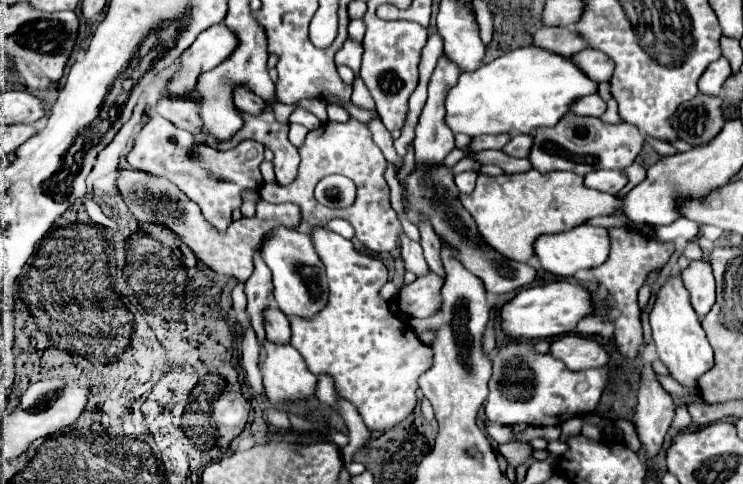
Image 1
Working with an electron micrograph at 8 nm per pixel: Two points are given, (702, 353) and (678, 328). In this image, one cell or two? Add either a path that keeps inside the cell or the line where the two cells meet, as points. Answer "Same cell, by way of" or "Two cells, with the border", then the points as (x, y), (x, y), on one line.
Same cell, by way of (698, 354)

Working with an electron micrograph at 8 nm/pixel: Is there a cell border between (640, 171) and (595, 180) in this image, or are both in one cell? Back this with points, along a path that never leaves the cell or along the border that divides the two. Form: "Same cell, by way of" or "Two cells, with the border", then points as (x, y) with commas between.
Two cells, with the border (615, 195), (619, 191), (621, 191), (629, 182), (625, 172)

